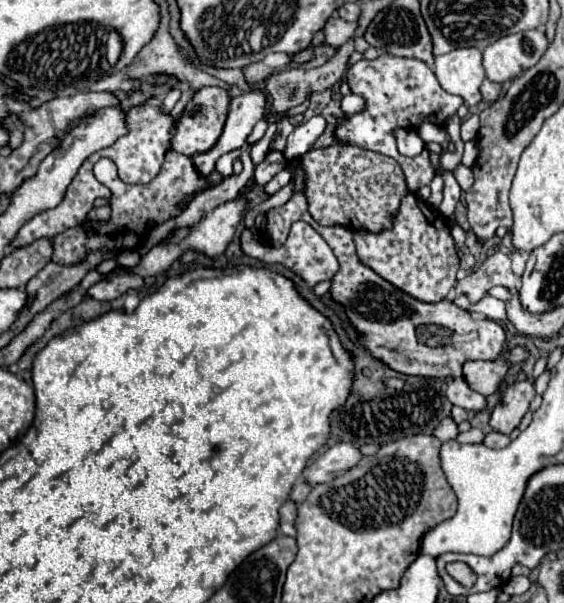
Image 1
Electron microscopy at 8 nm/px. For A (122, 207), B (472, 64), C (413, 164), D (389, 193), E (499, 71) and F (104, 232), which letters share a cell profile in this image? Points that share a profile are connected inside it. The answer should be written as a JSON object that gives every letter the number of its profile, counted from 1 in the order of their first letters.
{"A":1,"B":2,"C":3,"D":4,"E":5,"F":1}

